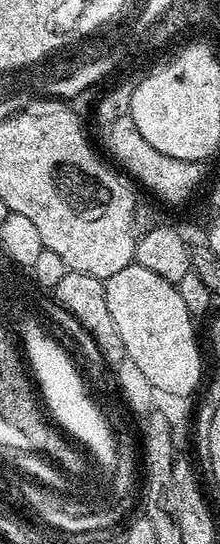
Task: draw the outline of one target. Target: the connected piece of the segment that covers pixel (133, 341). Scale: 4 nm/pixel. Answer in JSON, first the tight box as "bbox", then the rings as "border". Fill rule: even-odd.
{"bbox":[104,264,204,400],"border":[[[135,264],[114,272],[104,283],[106,305],[110,307],[110,316],[122,336],[125,355],[138,364],[139,371],[148,375],[162,392],[168,392],[173,399],[181,400],[188,395],[195,395],[200,386],[200,377],[204,374],[204,362],[200,359],[200,346],[196,343],[196,330],[192,327],[194,315],[182,304],[179,289],[173,283],[162,280],[162,276],[150,272]]]}

